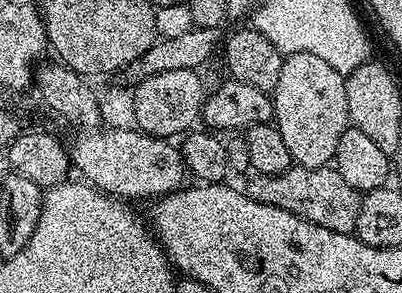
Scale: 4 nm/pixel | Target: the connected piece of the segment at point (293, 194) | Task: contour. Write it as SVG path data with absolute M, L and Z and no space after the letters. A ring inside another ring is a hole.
M292 164L291 168L282 173L259 175L254 179L255 186L249 189L249 193L255 200L273 207L281 207L281 211L289 211L309 223L329 227L338 233L352 232L361 197L356 189L345 183L345 179L341 179L341 175L337 175L333 167Z

